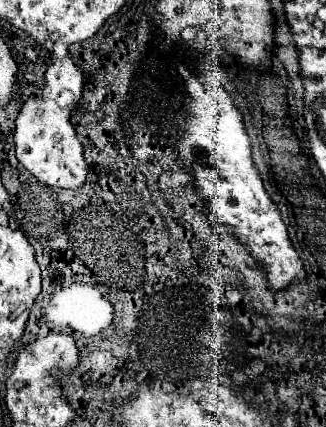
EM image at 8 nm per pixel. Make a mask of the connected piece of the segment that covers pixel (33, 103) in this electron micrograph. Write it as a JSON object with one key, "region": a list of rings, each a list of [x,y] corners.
{"region":[[[52,53],[54,61],[46,73],[46,87],[40,97],[30,97],[16,119],[16,157],[18,161],[44,185],[76,189],[84,185],[88,177],[88,165],[82,157],[82,145],[70,123],[70,113],[82,97],[84,77],[72,63],[70,53],[64,53],[64,61]]]}

